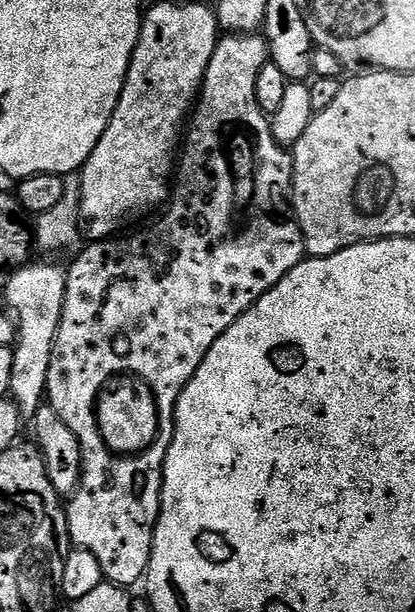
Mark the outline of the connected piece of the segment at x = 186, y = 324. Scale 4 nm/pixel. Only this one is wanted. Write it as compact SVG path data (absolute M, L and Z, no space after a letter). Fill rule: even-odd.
M257 32L232 33L219 40L216 51L206 68L206 78L202 80L196 108L188 121L184 148L181 150L180 160L176 165L176 176L172 181L172 196L164 209L166 214L155 225L150 225L147 229L132 234L131 237L119 236L117 239L87 244L87 249L66 269L64 311L60 319L56 343L52 347L52 363L48 367L46 396L48 404L54 408L56 415L60 415L60 419L64 419L64 423L68 423L68 427L72 427L72 432L76 434L76 439L80 439L80 447L82 448L82 484L79 485L74 496L69 498L66 505L66 518L70 528L71 542L77 548L96 555L96 563L100 563L103 578L112 585L131 587L130 585L136 584L137 581L139 584L145 578L146 569L150 566L154 528L158 522L158 512L162 506L162 468L166 462L168 447L172 443L172 435L174 434L174 412L184 387L192 379L192 375L196 375L196 371L200 367L204 355L208 355L212 343L216 343L216 339L220 339L220 335L224 335L224 331L228 331L228 327L232 327L232 323L236 323L236 319L240 319L242 313L247 313L273 285L280 283L280 279L284 279L284 275L288 275L288 271L292 271L292 267L299 265L307 256L306 240L302 238L298 222L289 216L286 216L286 218L274 213L278 209L277 201L282 201L285 197L287 200L288 194L291 192L294 163L291 154L283 146L276 143L276 139L270 130L270 117L258 106L256 99L256 75L260 75L260 71L268 64L269 56L266 38ZM122 383L138 383L146 391L158 391L160 405L162 405L162 437L160 437L158 445L146 457L142 457L140 461L132 461L132 463L130 463L132 451L120 451L120 449L116 449L108 443L104 429L102 429L102 417L100 417L102 399Z

